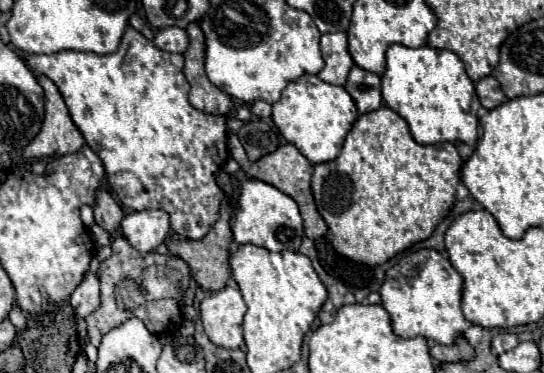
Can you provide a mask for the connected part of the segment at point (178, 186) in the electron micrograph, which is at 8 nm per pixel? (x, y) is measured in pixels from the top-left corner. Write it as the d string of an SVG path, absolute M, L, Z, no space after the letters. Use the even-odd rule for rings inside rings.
M128 27L118 51L114 53L96 55L82 51L58 51L52 55L30 55L28 67L56 83L68 105L72 121L82 131L86 145L100 155L108 181L124 207L134 211L164 209L178 235L188 239L202 239L208 235L210 227L220 217L220 205L224 199L224 193L216 183L216 173L230 157L226 117L202 113L188 103L190 85L182 73L184 57L180 53L156 49L150 39L134 27Z

